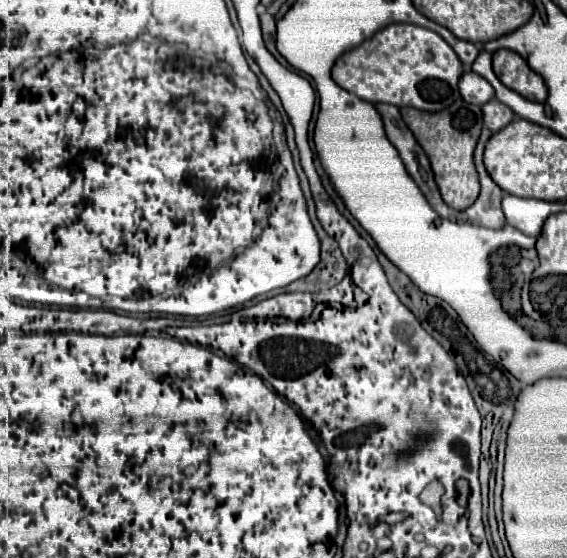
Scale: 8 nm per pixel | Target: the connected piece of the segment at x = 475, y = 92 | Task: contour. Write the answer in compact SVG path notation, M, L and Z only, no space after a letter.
M466 72L460 78L460 94L468 104L482 106L484 102L490 102L494 98L494 88L488 80L480 78L476 72Z

